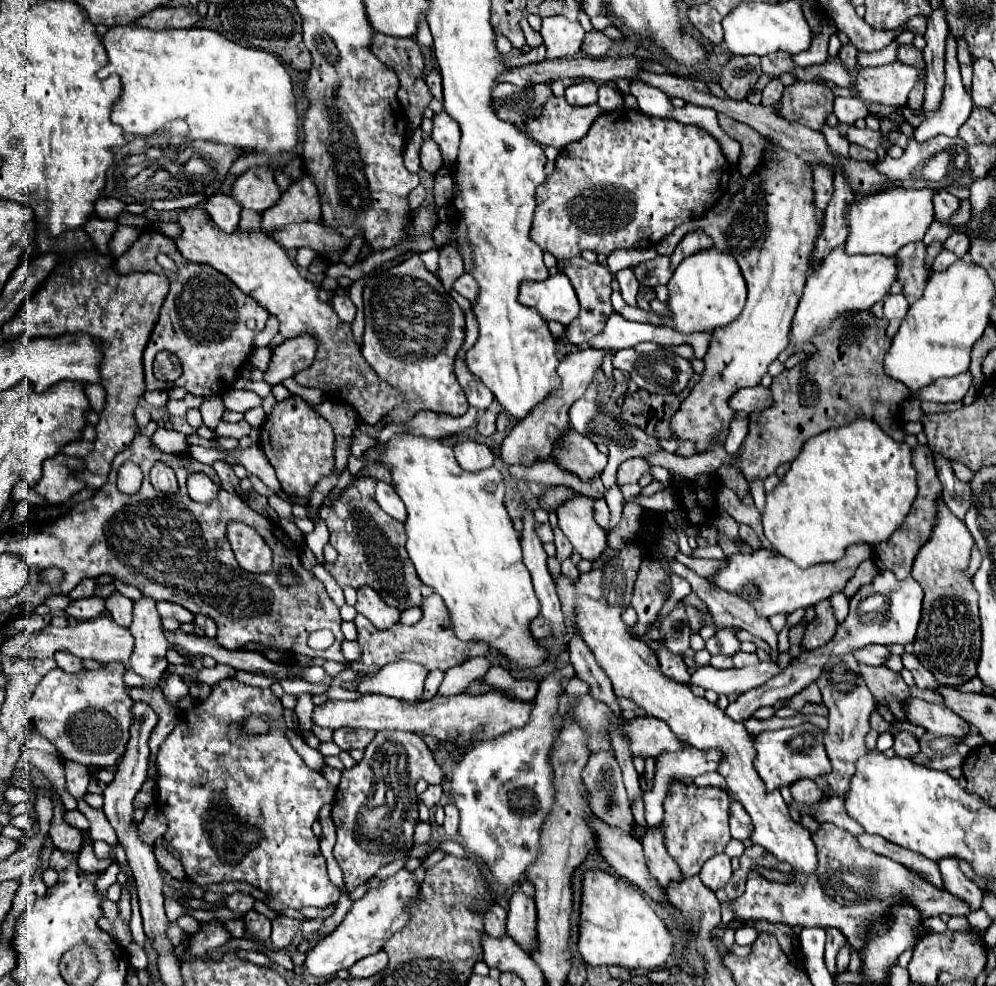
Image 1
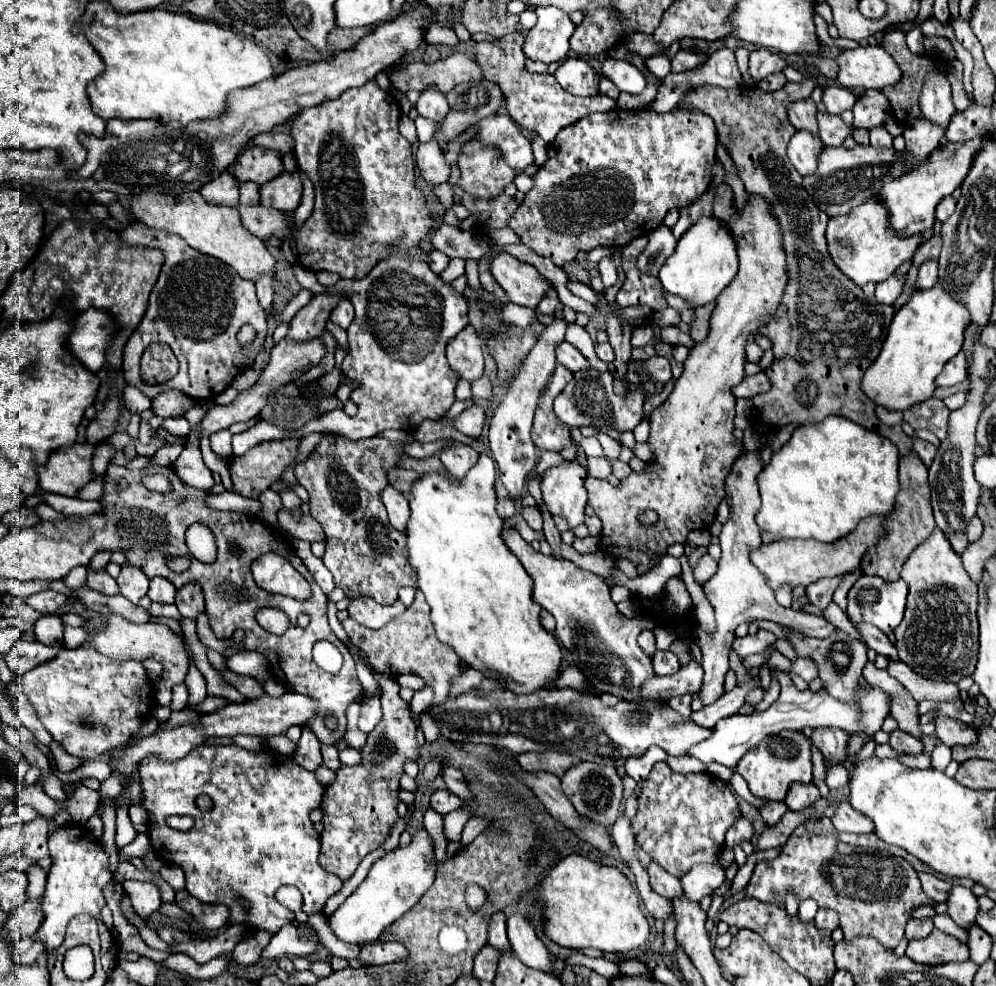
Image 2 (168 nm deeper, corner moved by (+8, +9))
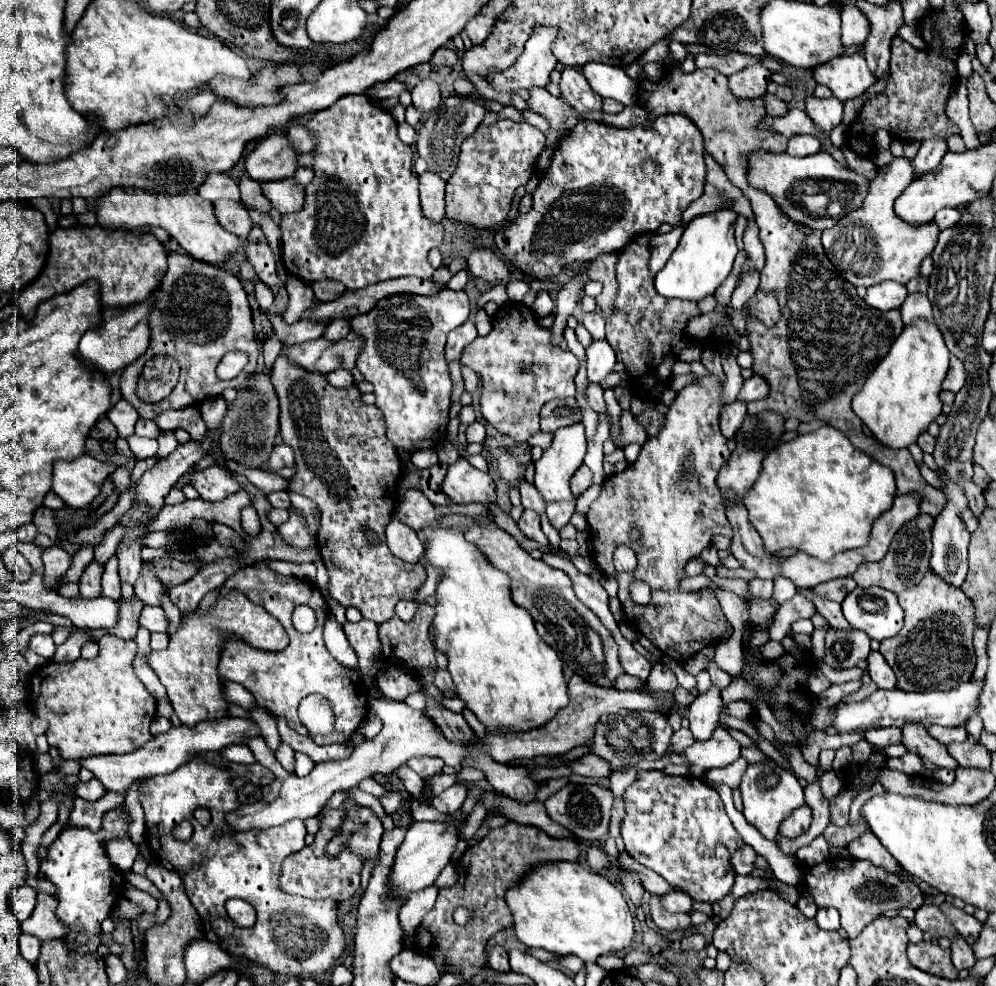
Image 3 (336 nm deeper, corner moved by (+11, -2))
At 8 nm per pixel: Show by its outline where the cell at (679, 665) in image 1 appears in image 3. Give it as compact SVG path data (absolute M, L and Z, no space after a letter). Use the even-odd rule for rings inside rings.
M654 664L652 666L652 672L648 676L648 684L646 684L650 690L668 690L668 692L674 692L678 682L676 682L676 676L674 672L664 666L664 664Z

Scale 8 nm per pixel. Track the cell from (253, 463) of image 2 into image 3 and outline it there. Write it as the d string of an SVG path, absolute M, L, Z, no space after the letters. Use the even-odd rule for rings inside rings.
M208 466L206 470L194 472L190 476L190 484L198 490L200 498L204 500L224 500L226 496L242 490L242 486L238 482L234 482L234 478L220 466Z

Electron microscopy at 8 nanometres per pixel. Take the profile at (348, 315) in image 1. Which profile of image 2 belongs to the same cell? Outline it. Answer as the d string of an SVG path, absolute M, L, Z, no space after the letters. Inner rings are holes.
M341 299L337 303L337 307L331 313L331 321L343 329L347 329L347 325L353 321L353 305L347 299Z

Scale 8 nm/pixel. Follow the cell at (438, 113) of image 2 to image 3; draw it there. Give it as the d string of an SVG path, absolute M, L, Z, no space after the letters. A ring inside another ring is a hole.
M430 78L420 80L410 92L412 92L414 106L418 110L422 110L424 116L438 110L438 106L440 106L440 88L438 88L438 84L434 80L430 80Z

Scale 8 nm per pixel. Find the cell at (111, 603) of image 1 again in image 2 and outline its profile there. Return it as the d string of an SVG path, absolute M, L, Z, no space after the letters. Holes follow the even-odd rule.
M99 571L99 573L87 573L87 587L93 589L93 591L99 591L103 595L119 595L119 589L117 589L117 583L113 577L109 577L105 571Z

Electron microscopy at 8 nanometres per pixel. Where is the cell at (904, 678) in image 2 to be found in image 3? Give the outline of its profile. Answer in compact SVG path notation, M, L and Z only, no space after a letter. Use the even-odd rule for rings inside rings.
M872 650L866 662L868 662L868 674L878 684L878 688L884 688L884 690L896 688L896 676L880 652Z

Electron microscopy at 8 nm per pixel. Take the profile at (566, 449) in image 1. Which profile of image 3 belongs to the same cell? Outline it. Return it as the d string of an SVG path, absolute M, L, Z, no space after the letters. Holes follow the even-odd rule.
M506 302L494 314L492 332L466 346L460 358L464 366L480 374L480 408L484 418L518 442L526 442L532 434L540 432L538 414L548 400L574 396L576 392L574 376L578 372L578 358L572 352L554 348L550 340L552 332L540 326L530 306L524 302Z

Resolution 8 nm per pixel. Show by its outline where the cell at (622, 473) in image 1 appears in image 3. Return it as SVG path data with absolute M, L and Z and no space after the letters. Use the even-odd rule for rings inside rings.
M582 464L578 468L578 472L574 472L574 478L570 480L570 490L574 490L574 496L578 496L584 490L588 490L590 484L592 484L592 472L586 464Z

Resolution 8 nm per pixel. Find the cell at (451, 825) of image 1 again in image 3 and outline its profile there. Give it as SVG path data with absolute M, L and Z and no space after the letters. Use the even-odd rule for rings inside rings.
M456 782L450 788L446 788L442 794L438 794L434 798L432 806L442 814L454 814L456 810L462 808L466 792L468 792L468 786L464 782Z

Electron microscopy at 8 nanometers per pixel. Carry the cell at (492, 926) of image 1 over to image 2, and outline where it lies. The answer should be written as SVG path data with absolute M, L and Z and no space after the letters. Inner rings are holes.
M497 911L491 921L489 921L489 945L491 947L501 947L501 949L509 949L509 939L507 939L507 931L505 931L505 915L503 911Z

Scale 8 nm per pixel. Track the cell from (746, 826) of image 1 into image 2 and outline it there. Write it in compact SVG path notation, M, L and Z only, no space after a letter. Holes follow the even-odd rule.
M739 817L733 827L727 831L725 835L725 841L727 841L727 847L733 847L733 845L739 845L741 841L747 841L753 837L753 827L751 823L745 819L745 817Z

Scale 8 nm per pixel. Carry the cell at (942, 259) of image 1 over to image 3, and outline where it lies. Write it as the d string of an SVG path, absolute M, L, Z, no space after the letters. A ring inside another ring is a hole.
M910 294L900 310L902 310L904 324L912 324L914 320L930 320L932 322L932 306L930 306L926 294Z

